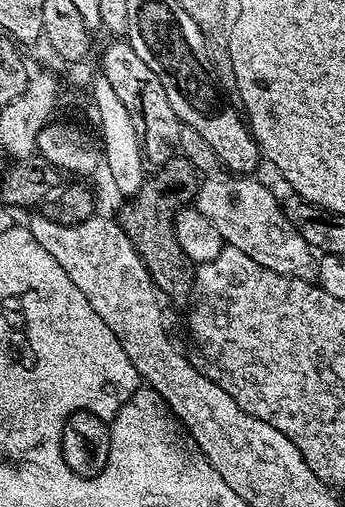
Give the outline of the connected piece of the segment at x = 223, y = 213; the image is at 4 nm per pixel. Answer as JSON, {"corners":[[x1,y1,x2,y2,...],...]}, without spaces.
{"corners":[[210,174,200,180,195,206,211,225,215,225,215,229,219,229,219,237,223,237,226,245,239,249,239,253,247,253,251,261,259,261,259,265,280,275,305,277,314,270,315,255,309,243,299,237,295,225,287,221,279,206,279,199,257,177]]}

